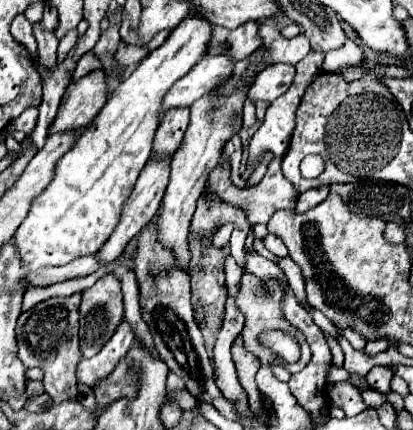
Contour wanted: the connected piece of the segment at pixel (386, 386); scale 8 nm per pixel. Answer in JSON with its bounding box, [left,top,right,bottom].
[366,366,394,394]

